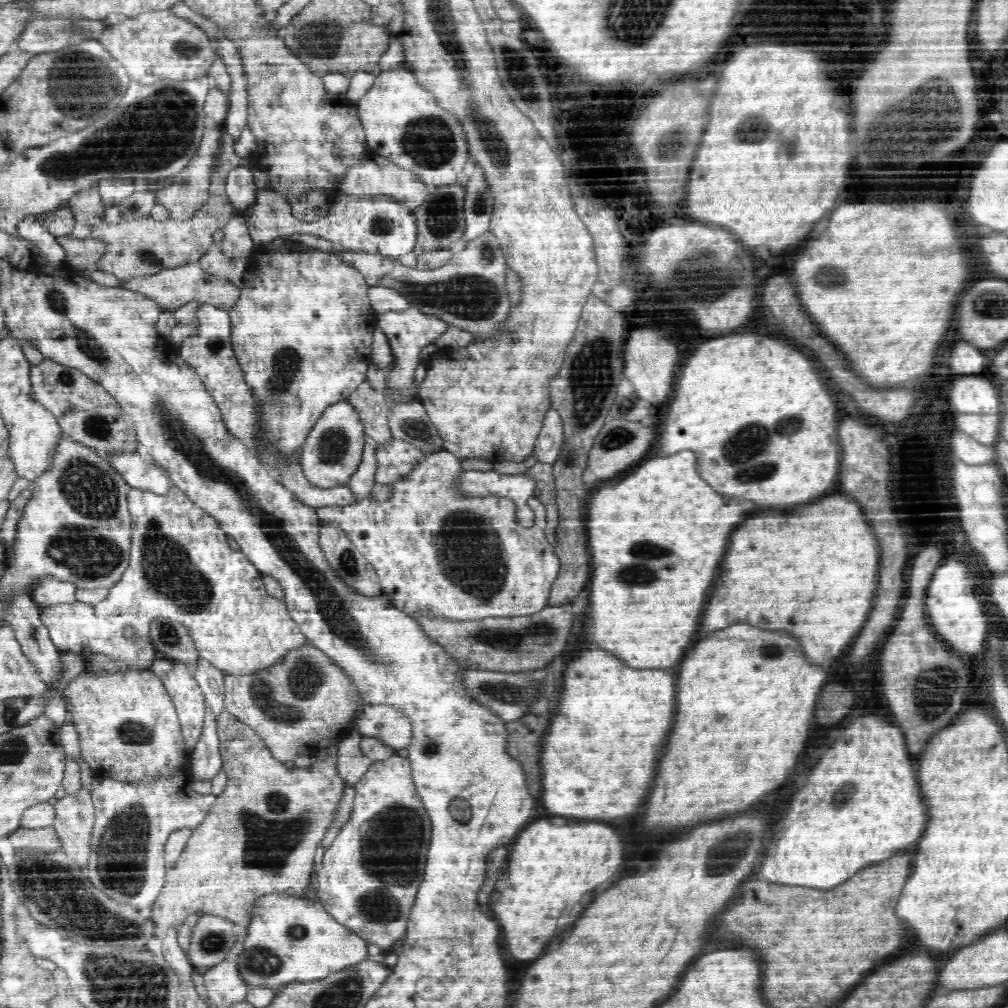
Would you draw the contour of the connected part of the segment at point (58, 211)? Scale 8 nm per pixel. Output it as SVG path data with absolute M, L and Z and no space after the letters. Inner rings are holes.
M62 199L53 209L34 213L33 220L54 237L69 235L77 223L69 199Z

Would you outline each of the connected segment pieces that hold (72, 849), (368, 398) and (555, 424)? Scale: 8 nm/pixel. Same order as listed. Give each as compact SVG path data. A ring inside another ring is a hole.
M81 784L76 790L66 792L56 802L55 811L53 827L61 849L78 867L86 869L90 860L90 841L95 817L90 791Z
M364 383L350 394L347 402L356 409L366 438L372 439L378 446L384 446L396 438L396 433L389 427L391 403L382 392L374 392Z
M550 403L546 409L542 430L538 436L533 456L540 457L540 462L552 465L560 460L565 447L564 421L560 416L560 411Z

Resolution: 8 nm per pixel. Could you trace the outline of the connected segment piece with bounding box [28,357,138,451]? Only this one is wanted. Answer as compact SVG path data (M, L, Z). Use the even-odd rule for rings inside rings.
M44 357L38 363L29 363L32 399L43 404L62 427L65 437L86 448L104 451L134 450L138 444L132 417L118 402L90 376L80 369Z

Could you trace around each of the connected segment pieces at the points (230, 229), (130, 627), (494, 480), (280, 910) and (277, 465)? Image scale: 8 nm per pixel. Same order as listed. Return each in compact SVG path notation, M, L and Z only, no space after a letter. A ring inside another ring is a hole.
M234 218L223 229L224 240L220 243L223 254L230 262L249 258L254 242L249 235L247 224L242 218Z
M172 483L164 494L132 489L130 494L128 494L128 508L133 518L133 540L130 548L129 565L122 573L122 576L112 586L109 586L106 596L95 603L80 602L77 600L76 602L65 602L54 606L41 607L40 618L44 625L48 627L52 641L54 641L54 644L61 651L78 656L86 664L86 668L87 664L92 662L92 660L96 660L99 655L101 658L107 658L107 660L115 660L115 664L121 666L121 668L125 668L126 671L150 671L152 664L160 657L154 648L152 638L150 638L150 626L152 626L152 622L170 619L178 621L180 625L184 625L189 630L198 648L199 656L203 660L210 662L212 666L215 666L218 670L222 670L228 675L248 675L260 670L272 669L273 666L280 664L288 654L298 652L298 650L302 650L302 648L309 645L308 637L302 634L298 623L292 619L290 609L288 609L288 603L268 593L266 585L262 580L263 574L258 570L258 567L244 552L233 550L228 545L228 534L224 527L210 513L192 502L190 497L182 489Z
M460 470L449 484L449 490L457 498L508 497L514 501L515 518L519 525L529 528L534 525L535 514L527 500L535 496L536 477L530 473L519 475L499 474L490 470Z
M266 896L262 898L258 908L258 916L248 926L248 936L244 944L244 954L238 956L238 969L248 979L250 986L290 985L298 982L326 980L332 974L340 974L368 960L369 942L356 934L352 929L339 923L330 913L326 912L316 902L302 898L287 896Z
M201 304L196 312L196 319L200 320L201 330L196 336L188 338L180 344L180 356L194 369L196 376L202 381L212 401L219 408L223 420L223 428L230 433L232 438L241 442L257 459L267 467L268 472L290 494L306 506L319 508L338 504L342 508L351 507L361 500L350 485L338 485L328 490L312 486L304 476L301 465L301 451L296 449L291 453L282 451L280 445L272 443L266 437L264 425L264 407L260 406L263 400L257 396L254 385L246 379L242 363L234 349L233 318L231 309L225 310L210 304Z

